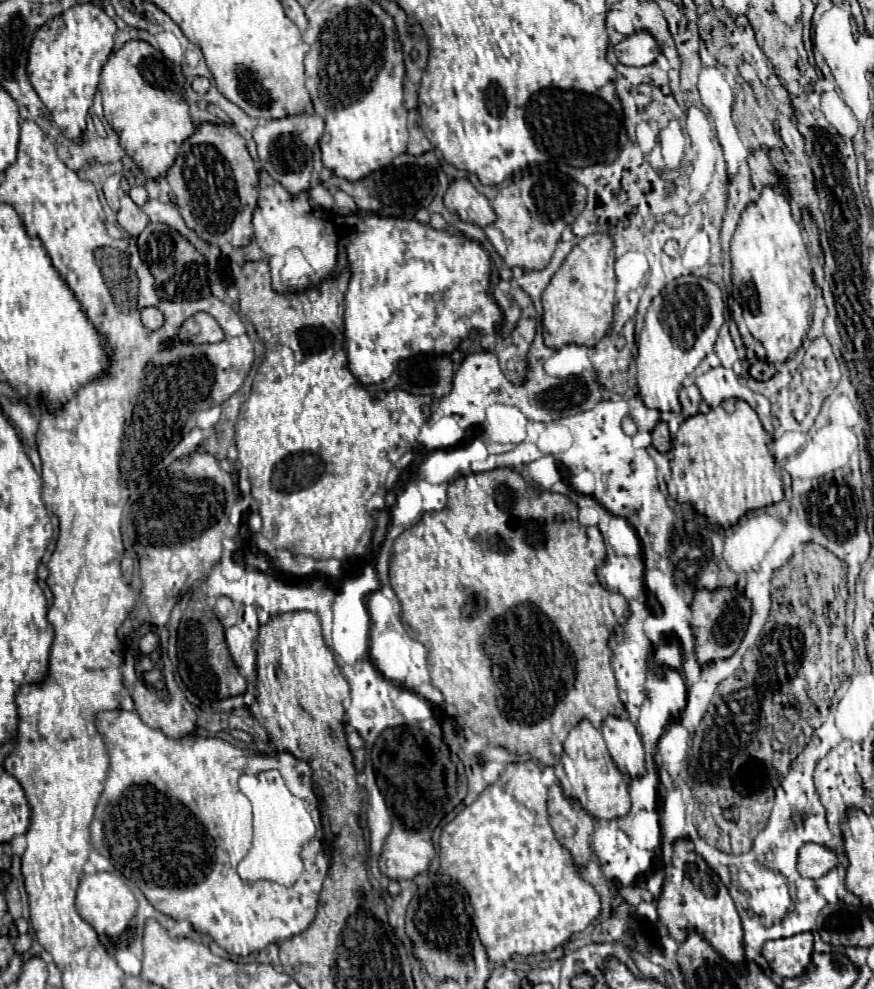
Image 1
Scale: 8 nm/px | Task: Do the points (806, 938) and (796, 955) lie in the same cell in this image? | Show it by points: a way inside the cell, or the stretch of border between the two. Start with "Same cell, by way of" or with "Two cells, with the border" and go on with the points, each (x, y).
Same cell, by way of (796, 942)

